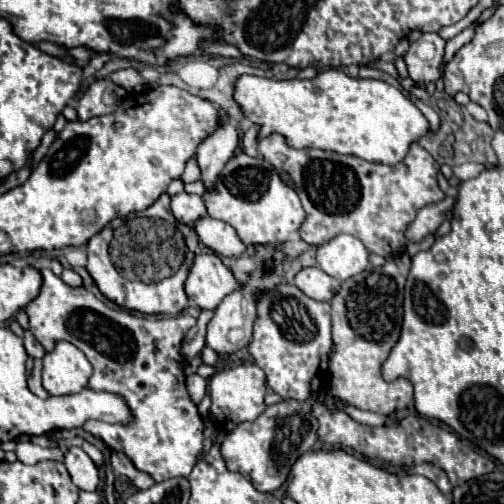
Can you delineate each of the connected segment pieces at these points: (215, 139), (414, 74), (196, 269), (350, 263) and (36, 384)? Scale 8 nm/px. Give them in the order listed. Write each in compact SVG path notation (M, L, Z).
M224 121L224 127L216 131L216 135L210 135L200 147L198 147L198 165L202 171L202 183L206 189L214 189L220 171L230 161L238 147L238 133L228 121Z
M422 33L420 39L410 43L406 65L410 79L416 83L436 83L440 79L440 63L444 57L446 41L438 33Z
M196 255L186 279L186 295L200 309L216 309L226 295L238 289L242 289L242 283L234 279L218 255Z
M338 235L318 247L318 267L338 281L346 281L368 267L368 249L352 235Z
M36 359L36 361L34 361L34 367L32 367L32 373L30 373L30 377L28 377L28 387L30 387L30 391L32 391L34 395L38 395L40 399L46 399L48 393L46 393L44 387L42 387L40 371L42 371L42 359Z

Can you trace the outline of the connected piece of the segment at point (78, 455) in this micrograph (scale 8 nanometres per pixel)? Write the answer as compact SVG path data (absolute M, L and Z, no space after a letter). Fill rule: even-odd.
M68 447L64 453L64 465L72 477L72 483L82 491L96 491L100 483L100 473L94 461L80 449Z

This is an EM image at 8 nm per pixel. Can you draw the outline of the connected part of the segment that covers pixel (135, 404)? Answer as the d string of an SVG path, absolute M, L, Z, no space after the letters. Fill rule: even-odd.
M42 269L42 289L40 295L28 303L26 313L30 317L30 333L40 341L46 351L52 351L56 341L68 341L76 345L92 363L94 373L90 377L88 387L94 391L106 391L120 395L130 409L128 423L104 423L104 421L86 421L84 429L92 435L100 437L108 447L122 451L138 471L150 473L156 483L174 477L188 477L196 455L204 443L204 423L200 419L196 403L190 399L184 383L184 357L180 355L180 345L186 331L196 323L190 315L178 317L162 317L162 319L148 319L128 313L124 309L110 309L106 307L96 295L86 291L84 287L68 287L60 277L56 277L50 269Z

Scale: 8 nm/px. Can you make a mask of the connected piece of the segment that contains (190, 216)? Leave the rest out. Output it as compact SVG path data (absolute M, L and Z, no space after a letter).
M180 193L180 195L172 197L172 213L180 223L186 223L190 227L198 219L208 215L204 199L198 195L188 195L188 193Z

